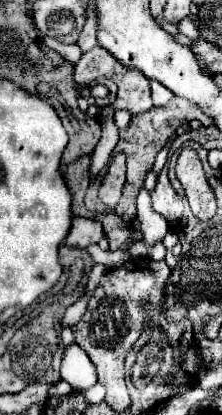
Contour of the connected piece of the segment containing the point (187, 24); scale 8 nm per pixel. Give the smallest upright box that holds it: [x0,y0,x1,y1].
[178,18,202,40]

